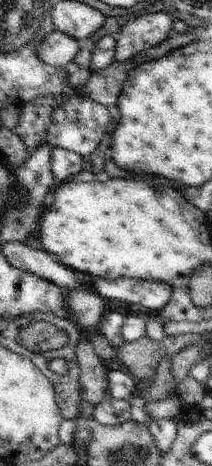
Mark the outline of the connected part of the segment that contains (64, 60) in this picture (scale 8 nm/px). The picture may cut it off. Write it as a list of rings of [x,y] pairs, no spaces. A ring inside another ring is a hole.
[[[54,30],[38,45],[37,56],[50,66],[65,67],[79,53],[79,43],[73,36]]]

